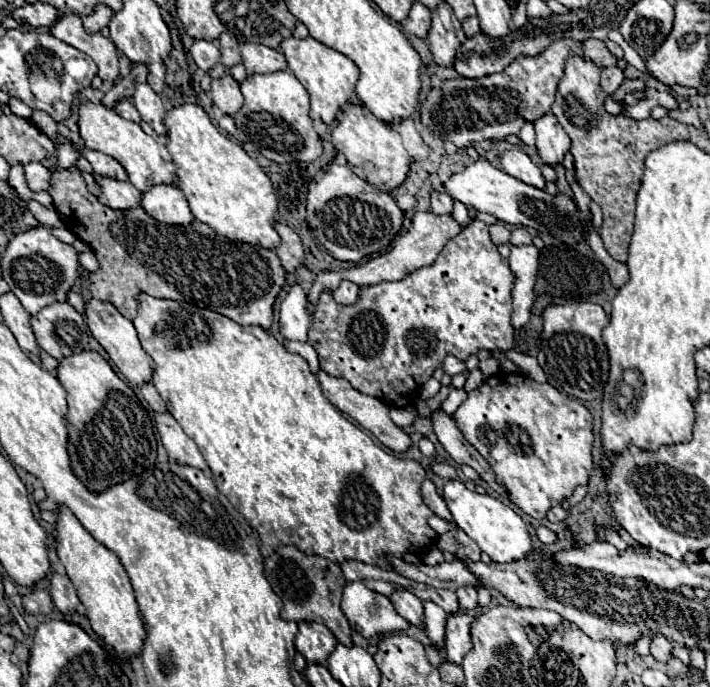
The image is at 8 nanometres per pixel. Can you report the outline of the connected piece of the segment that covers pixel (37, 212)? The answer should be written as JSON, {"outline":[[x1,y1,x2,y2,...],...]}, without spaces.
{"outline":[[30,201,28,203,28,209,38,219,38,223,42,223,42,225,48,225,48,227,64,227,62,217,54,209,46,209,46,207,42,207,36,201]]}

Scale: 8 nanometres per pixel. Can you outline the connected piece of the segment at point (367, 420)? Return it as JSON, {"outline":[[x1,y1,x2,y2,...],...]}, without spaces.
{"outline":[[324,371,318,373,318,381,320,381,320,385,322,385,324,395,330,399,330,403,332,403,334,407,338,407,342,413,348,413,352,419,356,419,364,429,368,429,370,433,374,433,374,435,378,437,378,441,380,441,384,447,388,447,388,449,392,449,392,451,396,451,396,453,406,453,406,451,408,451,408,447,410,447,410,437,404,433,404,429,400,429,400,427,396,427,396,425,392,423,392,419,388,417,388,409,390,409,390,407,388,407,386,403,382,403,382,401,376,399,376,397,362,395,360,391,352,389,346,379,332,377,332,375,324,373]]}

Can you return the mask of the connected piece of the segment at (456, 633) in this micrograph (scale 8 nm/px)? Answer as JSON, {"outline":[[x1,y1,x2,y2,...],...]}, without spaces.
{"outline":[[456,613,448,617,445,628,448,661,460,665,462,657,470,651,470,647,474,647,470,639,470,623,474,623,474,617,466,613]]}

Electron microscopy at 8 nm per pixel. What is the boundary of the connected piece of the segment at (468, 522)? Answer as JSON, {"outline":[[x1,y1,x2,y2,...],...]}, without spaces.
{"outline":[[448,481,444,485,442,497,448,505,448,509,454,515,456,525,478,543,478,547,490,555,496,563,510,563,526,557,532,549,532,541,526,529,526,523,520,519,518,513,514,513,510,507,506,507,500,499,492,495,480,495,476,491,468,491,462,481]]}

